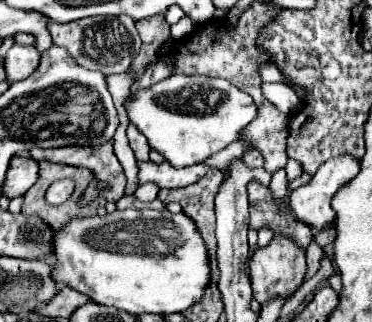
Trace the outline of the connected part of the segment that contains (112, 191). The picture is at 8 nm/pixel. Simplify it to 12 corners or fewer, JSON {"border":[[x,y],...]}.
{"border":[[33,147],[35,161],[87,167],[109,183],[107,201],[124,196],[126,177],[113,153],[101,147]]}

